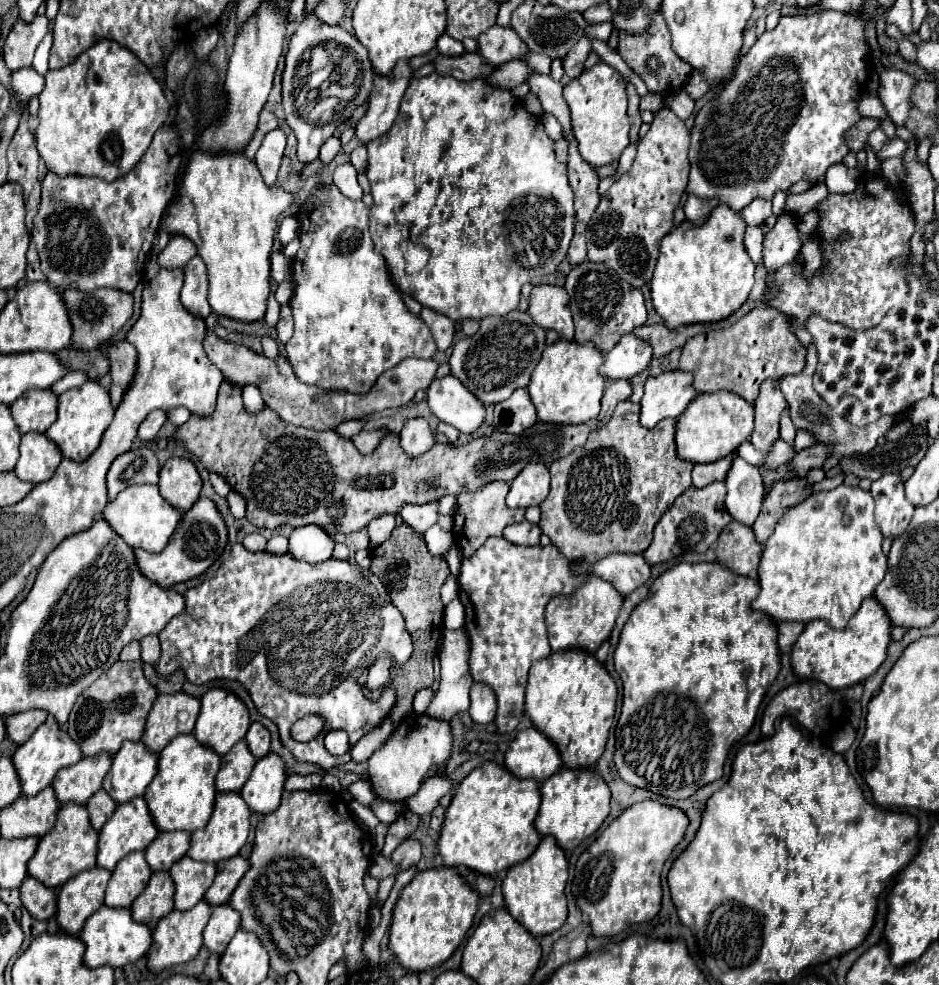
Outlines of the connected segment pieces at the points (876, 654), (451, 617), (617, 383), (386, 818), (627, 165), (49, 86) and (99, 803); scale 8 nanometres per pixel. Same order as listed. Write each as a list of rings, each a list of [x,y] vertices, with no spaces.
[[[871,595],[863,601],[861,609],[849,619],[845,629],[833,629],[827,621],[807,623],[803,635],[797,639],[791,663],[793,671],[807,679],[819,679],[827,687],[845,689],[869,675],[873,675],[879,665],[887,659],[887,647],[891,643],[891,619],[887,617],[883,605]]]
[[[455,599],[453,603],[449,603],[445,607],[445,615],[443,615],[445,627],[447,629],[461,629],[465,623],[465,607],[463,603],[459,603],[459,599]]]
[[[617,379],[611,381],[605,389],[603,399],[601,399],[601,413],[599,413],[599,417],[597,417],[597,425],[605,425],[605,423],[611,419],[615,405],[617,405],[619,401],[627,399],[631,394],[632,388],[628,380]]]
[[[379,799],[373,801],[371,809],[381,823],[393,823],[399,815],[399,805],[397,803],[379,803]]]
[[[639,142],[628,145],[627,148],[621,154],[621,157],[619,158],[619,164],[616,169],[616,174],[618,178],[620,178],[631,168],[637,153],[638,144]]]
[[[99,39],[87,51],[83,51],[73,63],[63,69],[47,71],[45,89],[39,93],[39,125],[35,129],[35,141],[41,159],[55,175],[87,175],[115,181],[135,167],[135,163],[147,151],[155,131],[165,123],[171,105],[151,75],[151,71],[131,51],[111,39]]]
[[[99,789],[87,803],[87,811],[89,811],[89,817],[91,817],[91,823],[93,827],[99,831],[113,815],[117,803],[111,799],[111,795],[105,791],[105,789]]]

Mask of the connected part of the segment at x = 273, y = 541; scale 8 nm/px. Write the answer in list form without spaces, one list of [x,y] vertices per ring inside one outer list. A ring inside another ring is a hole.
[[[273,535],[273,537],[267,541],[267,551],[271,551],[271,553],[287,553],[287,543],[289,543],[287,537],[283,537],[283,535]]]

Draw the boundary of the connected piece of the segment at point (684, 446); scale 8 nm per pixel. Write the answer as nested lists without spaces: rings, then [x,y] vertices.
[[[701,393],[677,419],[677,455],[691,463],[709,463],[733,453],[753,431],[753,405],[735,393]]]

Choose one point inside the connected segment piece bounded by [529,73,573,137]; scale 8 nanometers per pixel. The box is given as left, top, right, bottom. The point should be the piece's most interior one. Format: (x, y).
(548, 90)

